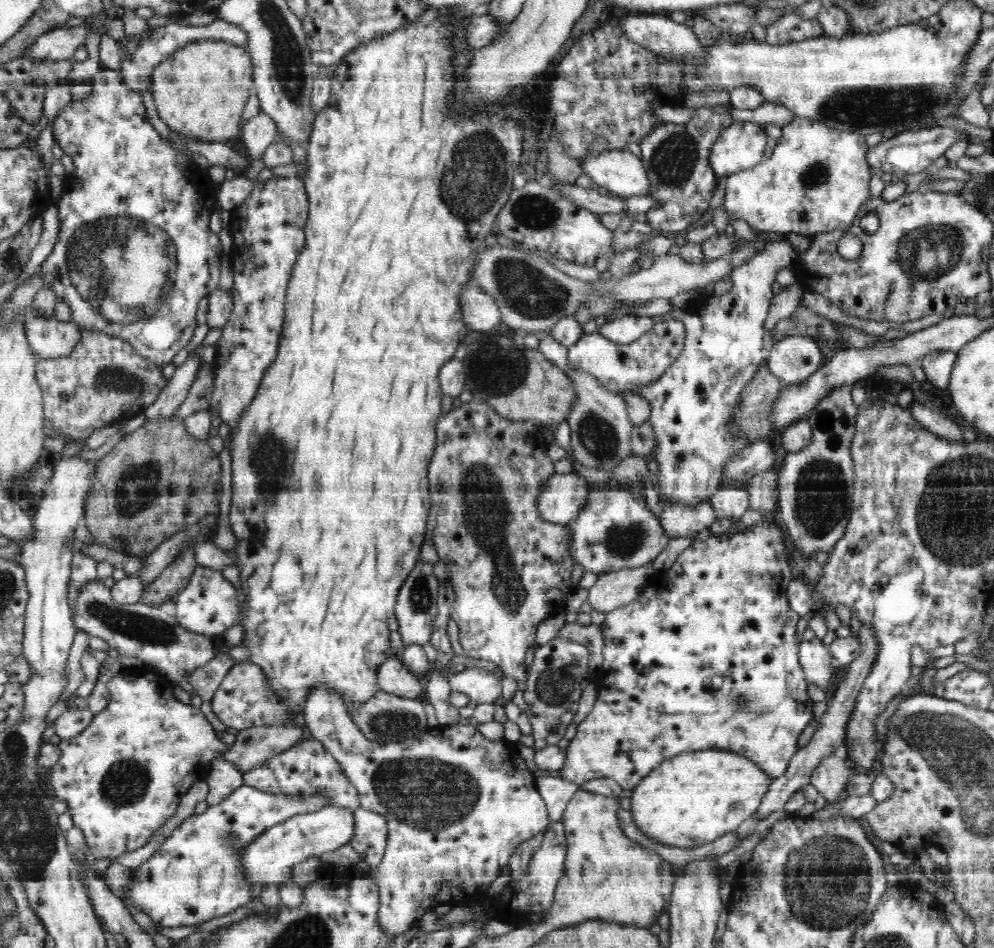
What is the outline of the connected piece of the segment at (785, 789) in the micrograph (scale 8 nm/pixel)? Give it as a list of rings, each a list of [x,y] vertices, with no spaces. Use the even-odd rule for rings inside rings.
[[[863,625],[860,628],[857,639],[861,645],[859,655],[850,664],[844,666],[845,671],[843,672],[842,680],[839,680],[838,684],[835,684],[832,699],[828,701],[829,706],[827,706],[826,711],[821,717],[819,727],[814,731],[808,744],[804,748],[799,748],[798,752],[794,754],[786,772],[782,776],[773,779],[772,783],[769,784],[769,790],[762,797],[762,802],[754,814],[756,817],[760,817],[760,820],[763,820],[769,814],[772,814],[772,812],[783,810],[785,802],[791,797],[792,793],[811,783],[810,776],[812,776],[814,768],[828,756],[838,755],[842,759],[847,758],[846,726],[848,726],[851,712],[854,712],[854,704],[856,704],[857,696],[860,694],[860,690],[862,690],[864,681],[871,673],[872,665],[874,660],[876,660],[876,653],[878,652],[878,643],[876,642],[874,631],[868,625]]]

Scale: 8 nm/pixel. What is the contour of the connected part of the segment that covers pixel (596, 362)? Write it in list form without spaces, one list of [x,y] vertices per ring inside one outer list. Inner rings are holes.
[[[667,320],[655,324],[650,330],[642,335],[638,340],[630,344],[618,344],[612,340],[608,340],[599,332],[587,334],[584,333],[580,336],[580,340],[567,347],[568,360],[570,366],[574,370],[586,371],[586,374],[594,376],[606,390],[614,391],[618,394],[624,395],[626,392],[637,394],[642,387],[652,386],[656,383],[663,372],[678,358],[681,350],[684,348],[685,343],[685,326],[679,320]]]

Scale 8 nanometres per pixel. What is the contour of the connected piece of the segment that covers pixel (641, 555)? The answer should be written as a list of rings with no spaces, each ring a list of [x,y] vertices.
[[[615,479],[604,486],[591,486],[586,505],[567,527],[574,533],[573,561],[597,575],[648,564],[668,547],[669,536],[641,494],[625,490]]]

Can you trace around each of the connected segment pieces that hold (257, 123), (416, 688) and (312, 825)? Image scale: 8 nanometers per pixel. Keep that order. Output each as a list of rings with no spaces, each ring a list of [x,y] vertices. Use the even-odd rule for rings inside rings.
[[[261,110],[244,122],[239,148],[251,159],[259,159],[263,156],[263,152],[277,140],[276,124]]]
[[[397,655],[380,664],[377,677],[381,690],[394,692],[398,696],[416,699],[425,692],[424,681],[403,666]]]
[[[328,805],[326,808],[316,812],[299,814],[286,819],[278,824],[278,828],[270,827],[270,832],[266,836],[257,836],[254,844],[246,848],[246,874],[250,876],[249,884],[278,884],[278,882],[288,882],[290,878],[290,868],[296,866],[298,862],[320,856],[322,852],[330,852],[343,844],[351,842],[354,834],[354,813],[344,807],[334,807]]]

